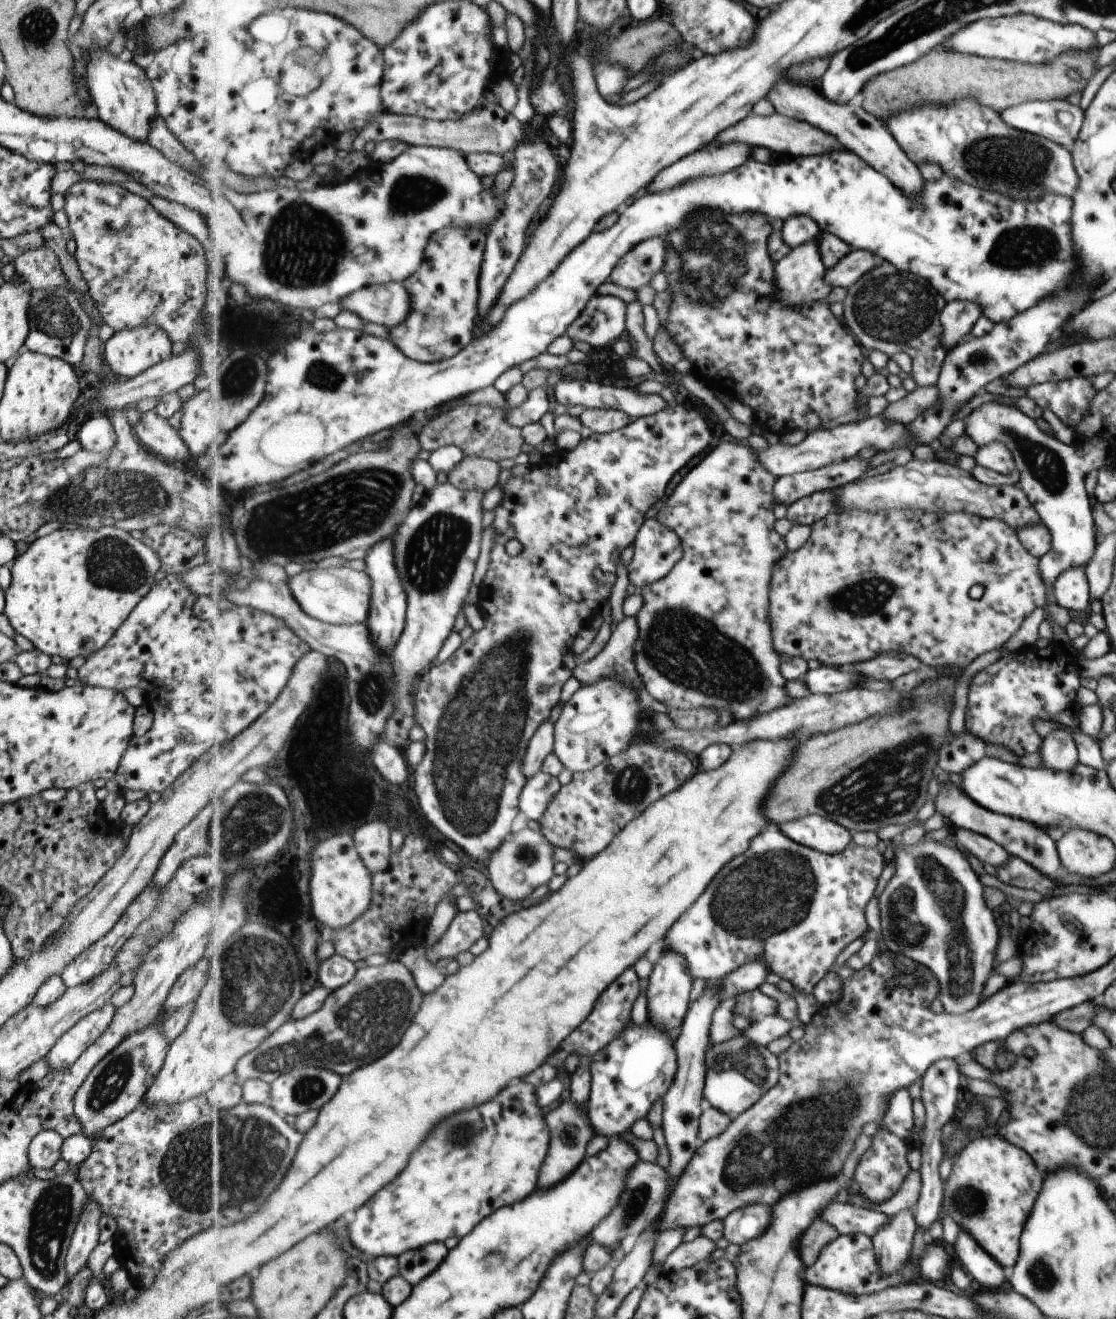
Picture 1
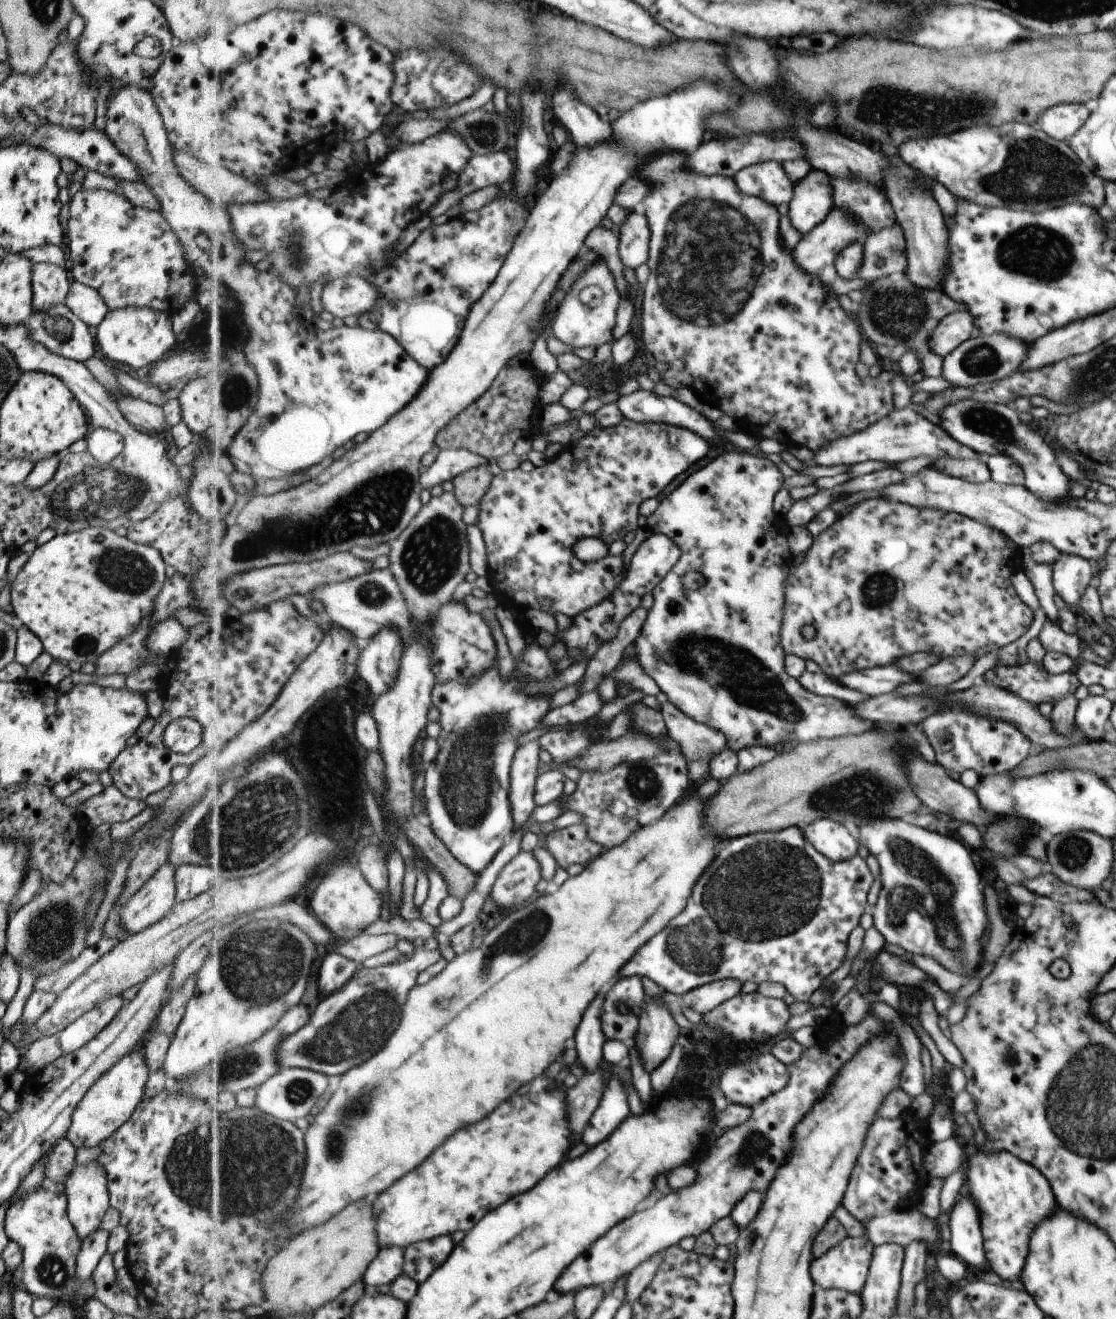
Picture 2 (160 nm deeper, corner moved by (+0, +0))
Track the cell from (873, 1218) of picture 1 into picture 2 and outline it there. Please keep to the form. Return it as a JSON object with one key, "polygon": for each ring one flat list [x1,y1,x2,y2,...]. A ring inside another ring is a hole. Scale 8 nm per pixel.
{"polygon":[[916,1209,887,1212,865,1224,866,1236,874,1245,893,1243,905,1249,911,1243,922,1242,929,1252,940,1238,939,1225]]}

